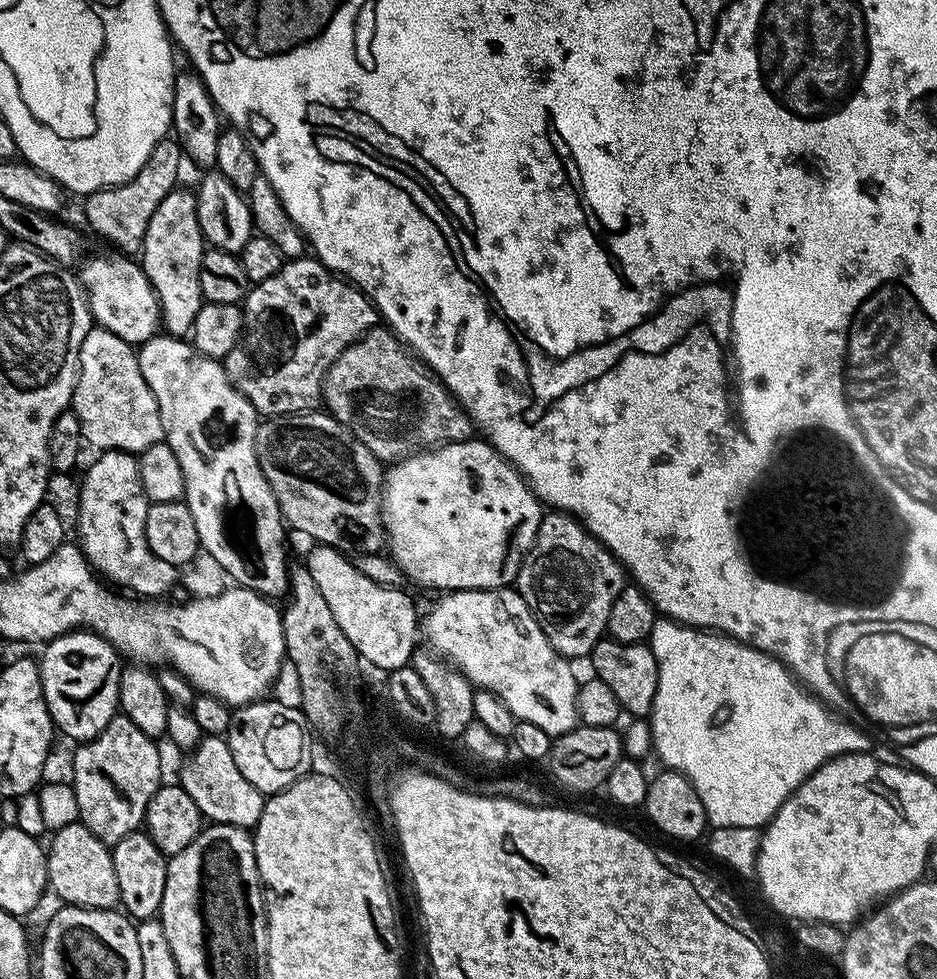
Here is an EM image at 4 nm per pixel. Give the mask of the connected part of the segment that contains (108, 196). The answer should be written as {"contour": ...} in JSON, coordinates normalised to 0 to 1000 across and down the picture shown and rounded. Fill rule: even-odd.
{"contour":[[[179,141],[172,143],[142,184],[125,188],[122,192],[109,192],[91,203],[94,205],[90,208],[90,221],[95,231],[129,258],[148,258],[160,223],[164,215],[169,215],[169,206],[173,206],[173,202],[177,202],[177,198],[189,191],[188,179],[192,176],[192,163],[194,152],[191,146]]]}

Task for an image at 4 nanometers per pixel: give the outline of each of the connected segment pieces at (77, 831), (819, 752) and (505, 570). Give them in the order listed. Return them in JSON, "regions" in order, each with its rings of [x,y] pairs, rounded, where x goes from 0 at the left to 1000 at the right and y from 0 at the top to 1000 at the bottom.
{"regions":[[[[84,840],[59,847],[55,863],[49,866],[51,875],[51,906],[54,914],[60,914],[64,921],[78,927],[117,927],[123,928],[128,921],[126,897],[122,894],[122,880],[116,863],[110,862],[91,842]]],[[[712,631],[701,632],[700,638],[694,644],[689,655],[698,668],[698,676],[702,676],[702,705],[698,709],[698,717],[694,728],[696,742],[696,762],[699,771],[704,771],[704,776],[710,785],[718,789],[727,789],[741,803],[745,815],[749,815],[749,823],[756,832],[756,841],[760,846],[764,845],[803,845],[811,848],[823,838],[824,832],[843,815],[843,811],[869,787],[873,787],[883,776],[889,776],[891,772],[902,772],[905,768],[926,768],[927,749],[923,745],[906,737],[900,730],[893,729],[884,720],[872,715],[866,707],[859,705],[854,696],[825,670],[819,670],[816,666],[810,666],[799,658],[793,658],[790,654],[783,654],[780,650],[774,650],[767,646],[739,641],[734,637],[725,637],[721,633]]],[[[512,447],[494,449],[488,454],[466,456],[460,460],[446,462],[442,466],[432,466],[431,469],[422,471],[410,484],[408,539],[414,542],[414,556],[418,559],[416,567],[422,572],[423,577],[435,587],[435,591],[441,598],[443,596],[449,597],[453,601],[474,601],[470,603],[479,606],[514,601],[543,600],[555,584],[557,565],[562,566],[568,561],[568,556],[572,552],[572,542],[576,536],[577,526],[577,512],[573,511],[571,503],[564,497],[559,487],[524,454]]]]}

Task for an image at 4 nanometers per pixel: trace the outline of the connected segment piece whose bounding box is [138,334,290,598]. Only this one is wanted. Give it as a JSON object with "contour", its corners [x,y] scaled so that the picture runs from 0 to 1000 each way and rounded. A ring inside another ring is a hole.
{"contour":[[[178,341],[162,343],[155,351],[148,352],[147,374],[152,378],[152,386],[156,386],[156,394],[160,394],[160,398],[164,402],[164,411],[169,411],[169,423],[173,427],[173,439],[175,440],[174,453],[179,454],[181,460],[186,460],[186,468],[190,468],[190,476],[194,478],[196,514],[203,521],[203,525],[206,526],[215,561],[227,568],[244,586],[247,593],[250,593],[255,600],[270,601],[272,605],[285,607],[290,611],[296,611],[295,609],[299,608],[302,610],[309,601],[309,575],[307,576],[307,564],[303,561],[305,536],[299,526],[299,518],[295,512],[295,507],[290,503],[288,492],[284,492],[284,484],[280,484],[280,476],[275,472],[275,464],[273,463],[275,422],[273,416],[248,393],[242,375],[236,369],[226,368],[223,364],[216,363],[209,356],[209,352],[200,346]]]}

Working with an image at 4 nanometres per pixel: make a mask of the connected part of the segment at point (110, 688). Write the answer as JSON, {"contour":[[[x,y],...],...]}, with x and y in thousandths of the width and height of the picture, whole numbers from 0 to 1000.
{"contour":[[[82,644],[72,646],[50,655],[46,659],[47,667],[41,670],[45,705],[49,713],[49,721],[53,725],[53,733],[61,745],[64,744],[80,758],[98,756],[109,746],[113,746],[115,739],[126,730],[128,721],[128,683],[130,671],[118,656],[106,650],[104,646]]]}

